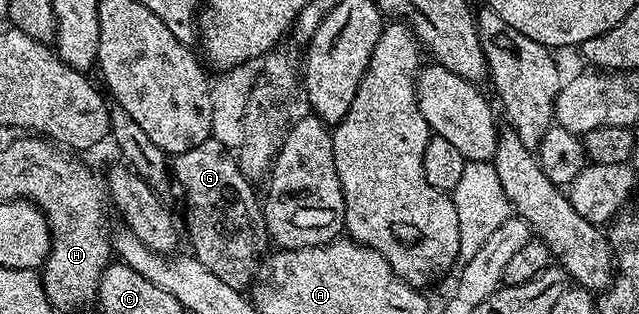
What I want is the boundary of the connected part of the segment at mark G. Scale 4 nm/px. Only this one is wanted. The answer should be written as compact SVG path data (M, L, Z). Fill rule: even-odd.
M209 137L188 151L175 153L170 172L173 181L176 180L187 195L184 232L190 240L191 253L226 286L251 289L269 251L270 237L258 192L256 196L253 181L242 174L233 149Z

